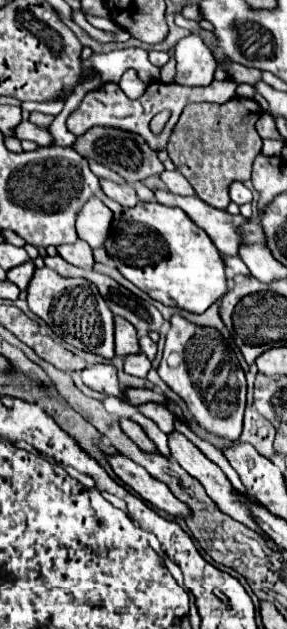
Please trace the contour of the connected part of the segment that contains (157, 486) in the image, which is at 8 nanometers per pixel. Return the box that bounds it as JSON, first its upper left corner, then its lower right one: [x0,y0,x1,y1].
[109,456,193,518]

